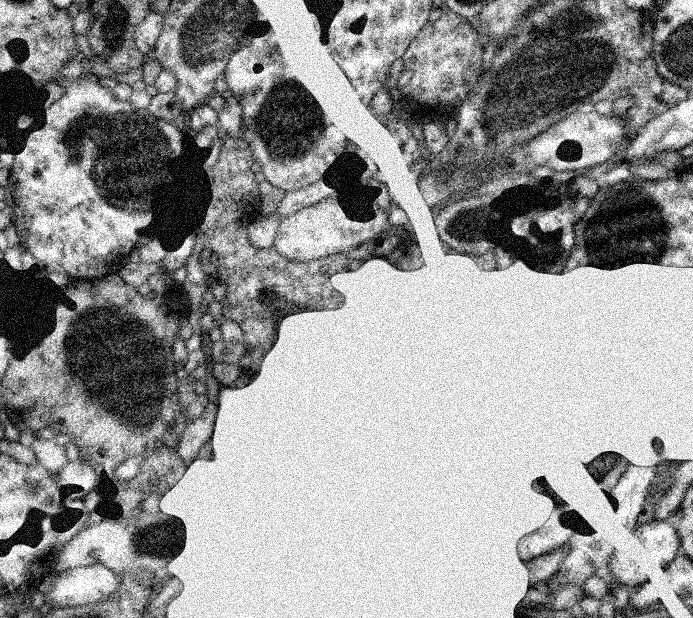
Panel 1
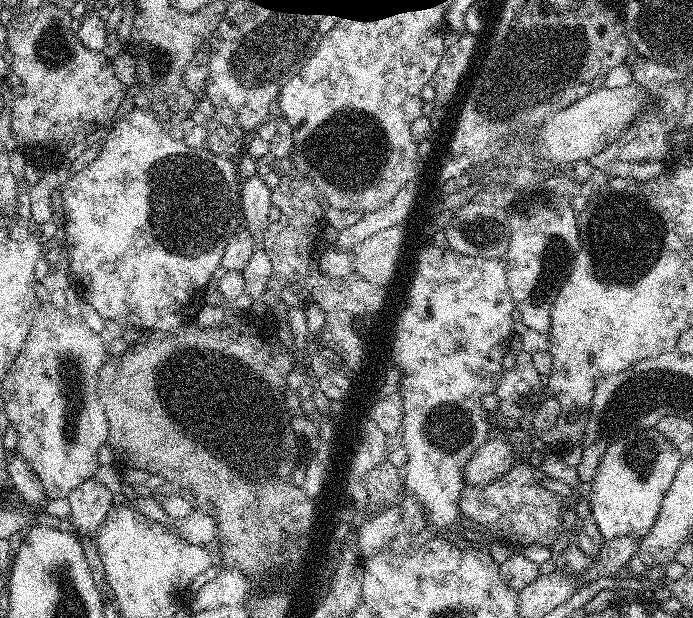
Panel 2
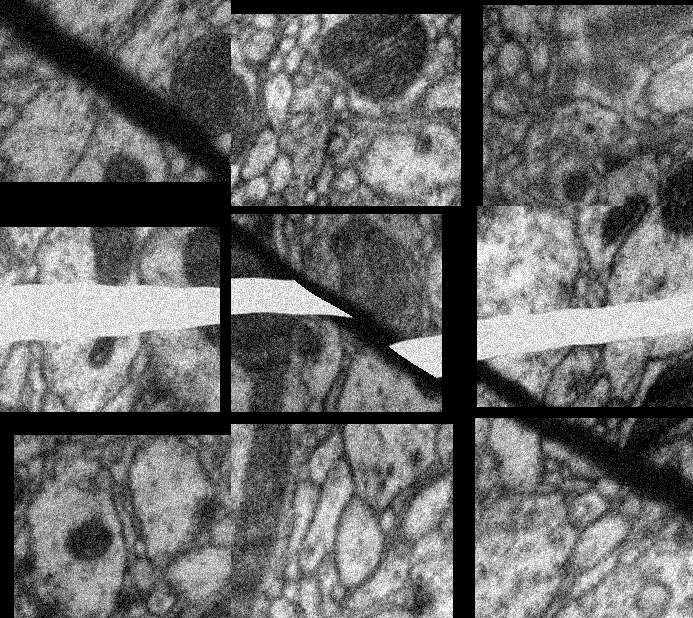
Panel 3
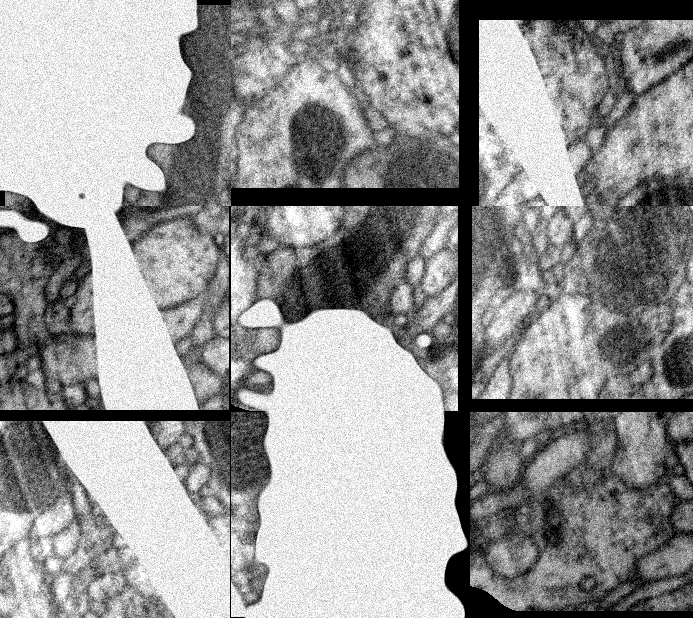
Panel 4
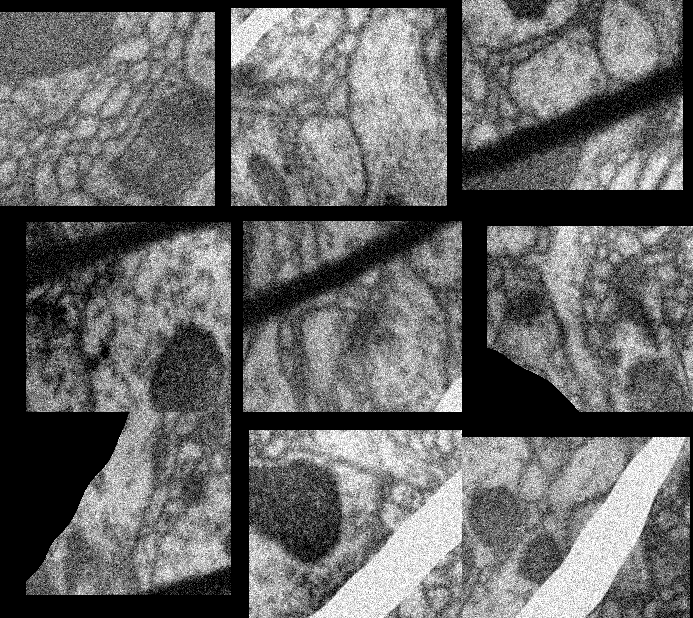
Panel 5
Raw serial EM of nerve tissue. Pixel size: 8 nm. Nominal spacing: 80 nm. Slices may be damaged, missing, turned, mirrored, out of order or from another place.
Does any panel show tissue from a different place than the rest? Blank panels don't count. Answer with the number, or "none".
none

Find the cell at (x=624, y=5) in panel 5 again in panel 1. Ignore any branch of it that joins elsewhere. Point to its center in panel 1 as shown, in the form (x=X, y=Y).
(x=86, y=585)

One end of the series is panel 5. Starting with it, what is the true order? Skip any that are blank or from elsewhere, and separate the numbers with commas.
5, 4, 3, 2, 1

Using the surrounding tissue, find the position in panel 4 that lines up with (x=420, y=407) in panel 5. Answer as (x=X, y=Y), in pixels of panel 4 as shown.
(x=631, y=525)

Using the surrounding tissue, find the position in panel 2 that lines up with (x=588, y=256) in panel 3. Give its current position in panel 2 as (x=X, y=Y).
(x=522, y=314)

